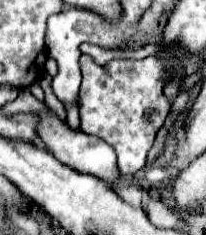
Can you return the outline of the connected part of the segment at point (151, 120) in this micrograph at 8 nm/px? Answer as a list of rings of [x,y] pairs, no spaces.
[[[81,55],[83,82],[77,104],[81,116],[81,130],[103,136],[117,154],[117,168],[123,176],[139,172],[155,142],[157,130],[163,126],[171,104],[163,96],[165,80],[173,74],[171,58],[147,56],[143,60],[111,60],[105,66],[95,64],[89,56]]]

